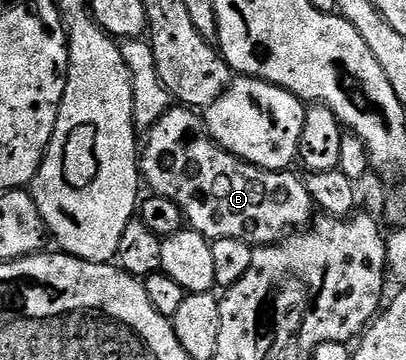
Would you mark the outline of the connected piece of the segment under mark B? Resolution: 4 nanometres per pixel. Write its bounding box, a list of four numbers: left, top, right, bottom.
[139,105,314,245]

